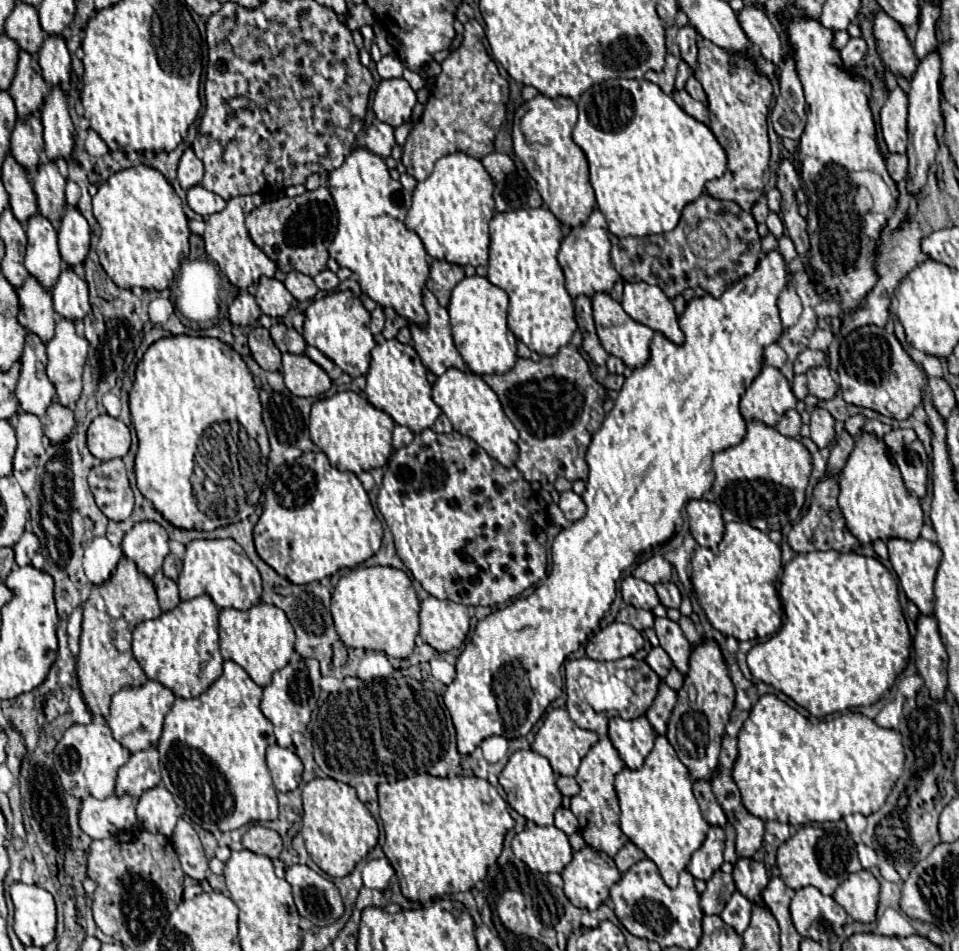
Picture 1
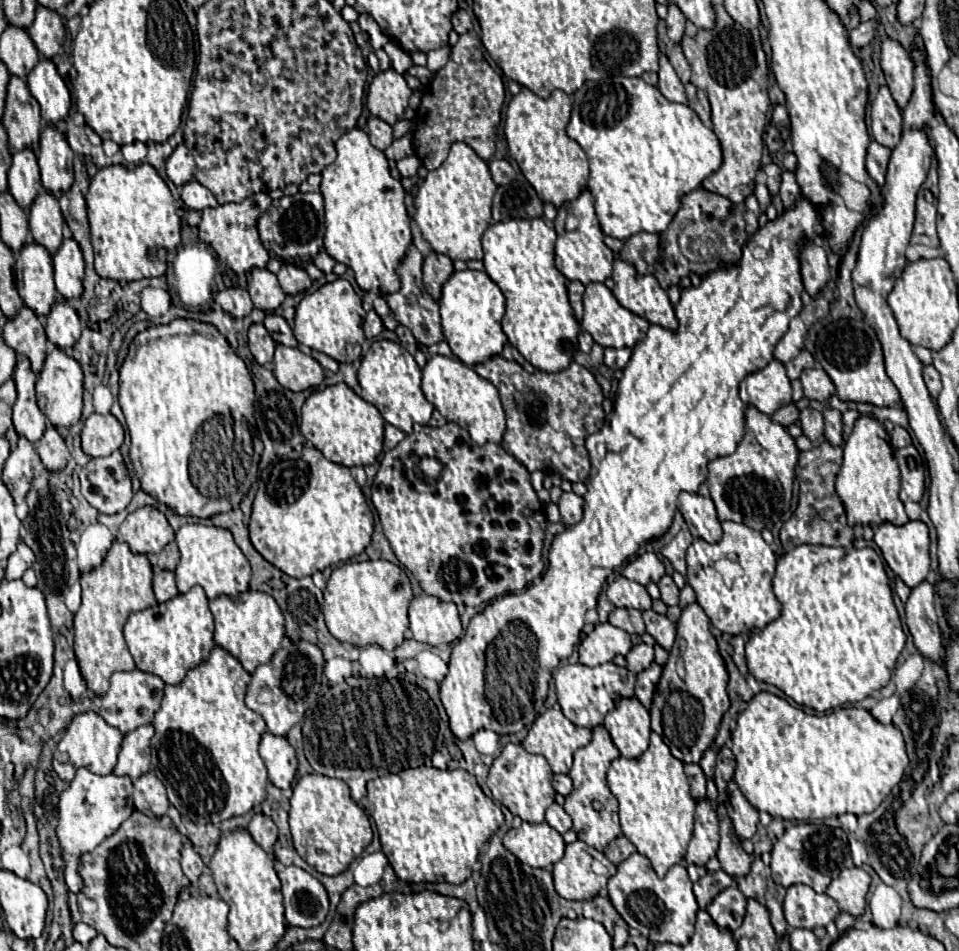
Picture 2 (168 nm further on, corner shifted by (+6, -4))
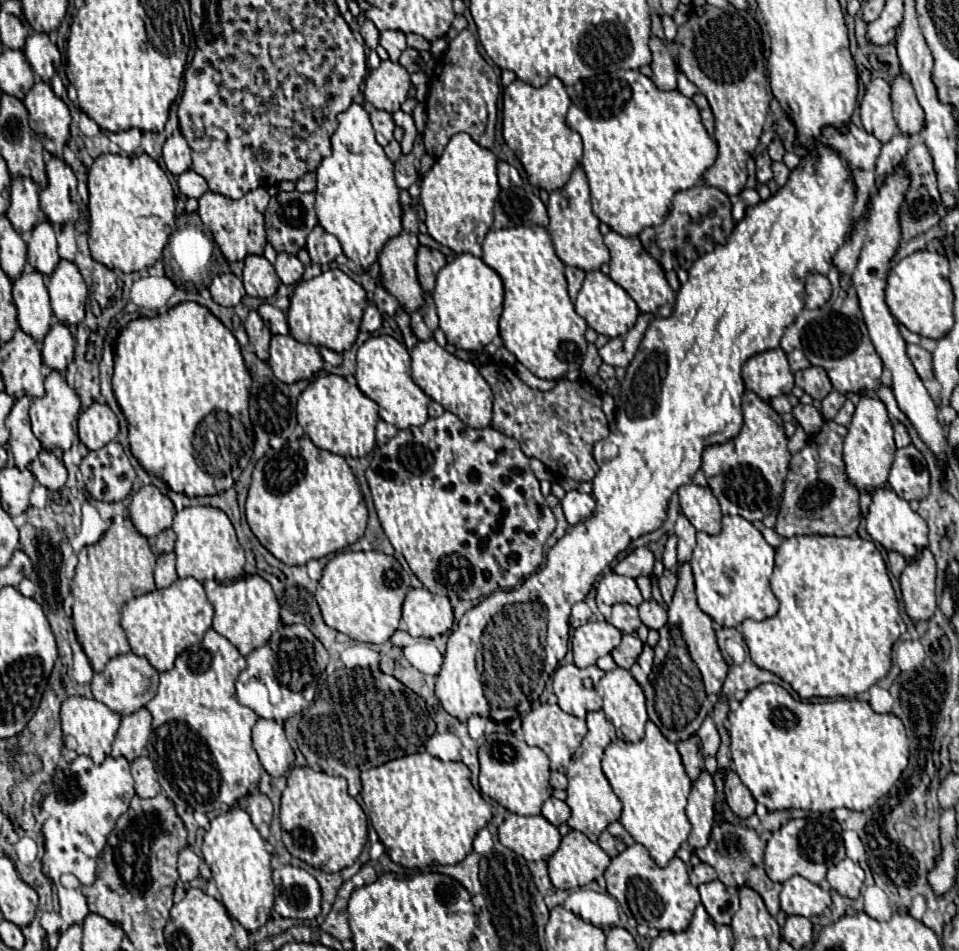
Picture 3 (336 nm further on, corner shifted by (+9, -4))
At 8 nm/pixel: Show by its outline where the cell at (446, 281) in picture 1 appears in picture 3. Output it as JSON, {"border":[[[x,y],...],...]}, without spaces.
{"border":[[[419,246],[417,250],[417,278],[423,292],[433,292],[437,272],[445,266],[445,256],[439,250]]]}

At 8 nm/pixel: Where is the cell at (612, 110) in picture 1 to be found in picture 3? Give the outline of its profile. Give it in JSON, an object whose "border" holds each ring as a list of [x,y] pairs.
{"border":[[[615,70],[603,78],[587,78],[573,86],[567,124],[583,138],[581,166],[591,186],[591,202],[597,218],[623,236],[637,236],[647,226],[665,220],[675,192],[695,186],[715,162],[717,144],[707,134],[699,108],[679,90],[659,90],[639,70]]]}

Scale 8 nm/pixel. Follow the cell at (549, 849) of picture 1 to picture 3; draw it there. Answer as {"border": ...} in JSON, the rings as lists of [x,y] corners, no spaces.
{"border":[[[509,814],[499,826],[499,842],[525,860],[549,860],[559,848],[559,830],[539,816]]]}

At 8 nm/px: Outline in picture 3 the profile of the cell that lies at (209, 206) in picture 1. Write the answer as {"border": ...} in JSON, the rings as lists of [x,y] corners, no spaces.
{"border":[[[185,170],[183,174],[179,174],[177,184],[179,184],[179,190],[191,198],[199,198],[201,194],[205,194],[209,190],[205,178],[199,176],[195,170]]]}

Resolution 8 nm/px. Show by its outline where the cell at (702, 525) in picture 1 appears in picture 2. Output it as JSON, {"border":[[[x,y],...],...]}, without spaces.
{"border":[[[682,492],[678,498],[678,510],[682,512],[688,530],[694,538],[702,538],[716,544],[722,538],[722,528],[716,518],[716,508],[712,498],[702,498],[698,494]]]}

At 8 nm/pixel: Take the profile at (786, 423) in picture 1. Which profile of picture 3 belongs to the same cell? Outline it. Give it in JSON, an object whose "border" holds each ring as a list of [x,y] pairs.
{"border":[[[777,396],[777,398],[771,398],[771,406],[779,414],[791,412],[791,408],[793,408],[793,396]]]}

